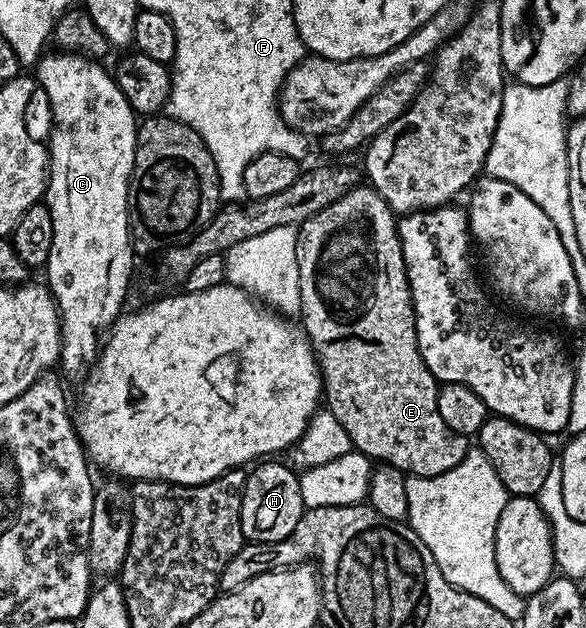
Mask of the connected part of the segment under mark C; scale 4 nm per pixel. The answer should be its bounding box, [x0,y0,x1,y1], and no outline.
[36,51,138,373]

